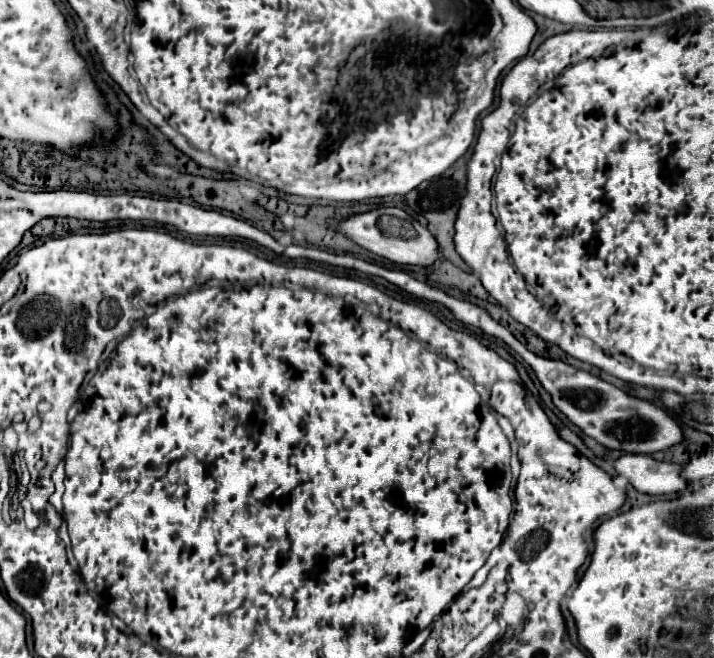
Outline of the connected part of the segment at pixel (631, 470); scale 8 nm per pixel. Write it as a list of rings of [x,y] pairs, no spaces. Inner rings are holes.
[[[624,454],[614,462],[614,468],[620,476],[644,494],[678,494],[688,482],[682,478],[682,466],[672,462],[656,462],[652,456],[642,454]]]

